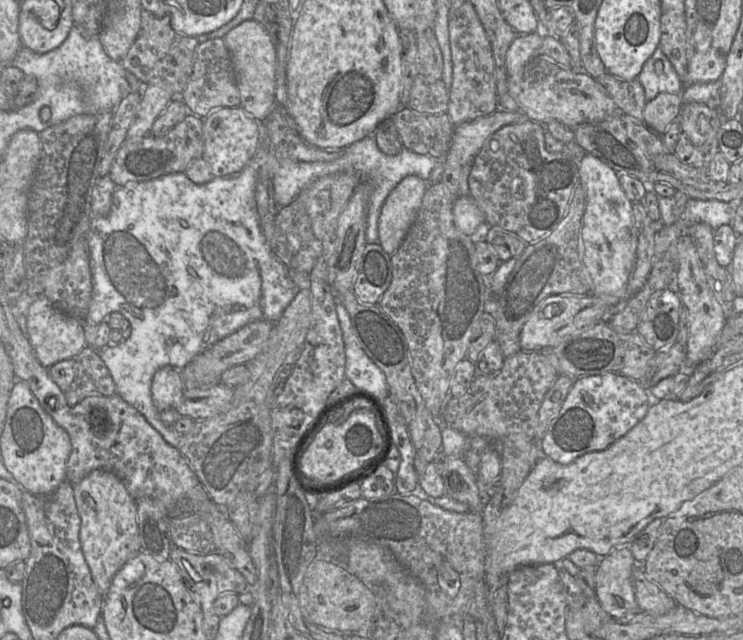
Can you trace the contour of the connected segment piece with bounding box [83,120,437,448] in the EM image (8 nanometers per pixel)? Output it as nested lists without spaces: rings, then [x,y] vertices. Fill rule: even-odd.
[[[255,121],[260,131],[260,142],[254,156],[240,172],[213,177],[202,185],[190,181],[185,172],[178,172],[116,186],[109,214],[92,216],[85,236],[93,282],[91,302],[83,321],[86,346],[93,345],[96,325],[110,313],[119,312],[125,317],[131,327],[130,336],[118,344],[109,344],[98,350],[100,357],[113,378],[116,394],[138,410],[164,440],[176,448],[181,435],[161,421],[160,411],[152,399],[154,374],[166,366],[181,370],[199,353],[250,322],[260,319],[276,322],[299,289],[291,278],[288,265],[273,252],[260,227],[255,201],[259,170],[267,169],[272,177],[274,200],[278,207],[291,203],[307,186],[323,176],[342,171],[356,173],[362,183],[370,187],[367,243],[379,243],[378,220],[389,193],[408,175],[416,175],[427,182],[437,165],[433,157],[404,147],[396,155],[387,155],[379,149],[374,134],[352,143],[340,157],[330,162],[277,158],[263,121]]]

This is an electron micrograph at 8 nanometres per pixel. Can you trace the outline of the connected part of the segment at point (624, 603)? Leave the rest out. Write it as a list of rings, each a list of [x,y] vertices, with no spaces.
[[[629,546],[612,550],[608,555],[600,557],[595,569],[595,592],[602,608],[619,623],[630,622],[639,608],[632,582],[633,568],[637,565]]]

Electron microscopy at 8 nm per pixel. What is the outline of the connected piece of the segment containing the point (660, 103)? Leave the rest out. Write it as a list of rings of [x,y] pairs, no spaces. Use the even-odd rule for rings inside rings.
[[[683,90],[677,94],[659,93],[647,101],[643,110],[643,122],[658,135],[666,132],[669,125],[678,121],[683,107]]]

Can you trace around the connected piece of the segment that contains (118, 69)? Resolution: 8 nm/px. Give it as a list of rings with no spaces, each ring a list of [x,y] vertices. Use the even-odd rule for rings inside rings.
[[[73,26],[67,39],[57,48],[37,53],[22,47],[11,61],[25,77],[37,80],[38,90],[32,103],[45,104],[40,110],[42,124],[47,128],[80,114],[114,111],[130,92],[126,71],[120,61],[111,59],[99,37],[85,37]]]

